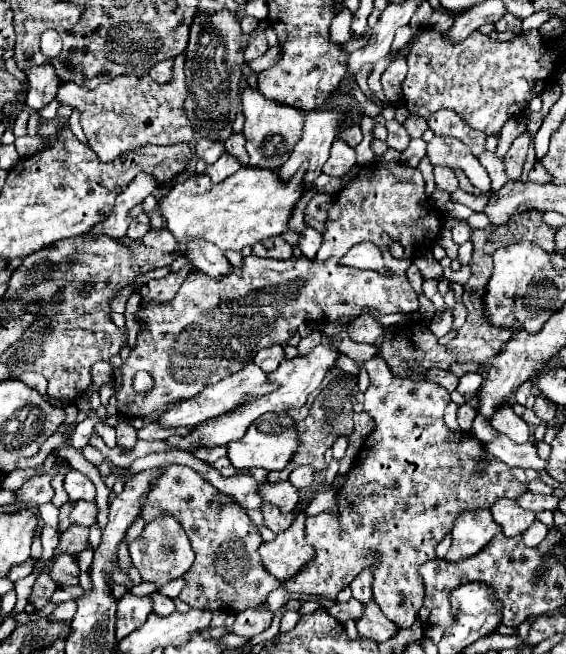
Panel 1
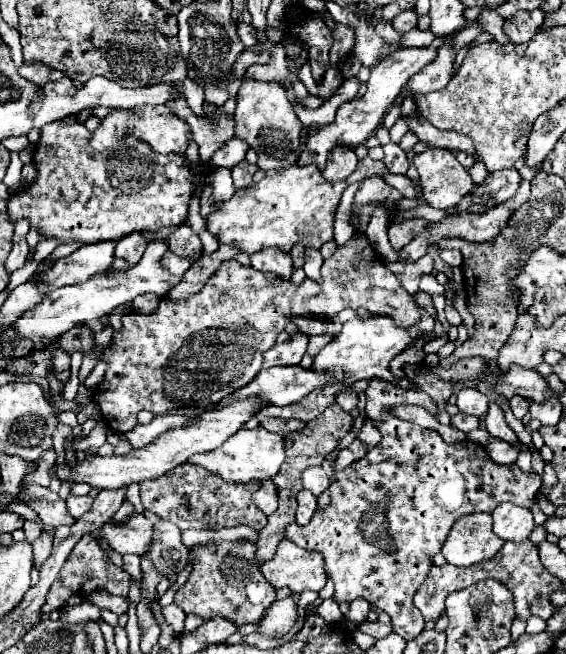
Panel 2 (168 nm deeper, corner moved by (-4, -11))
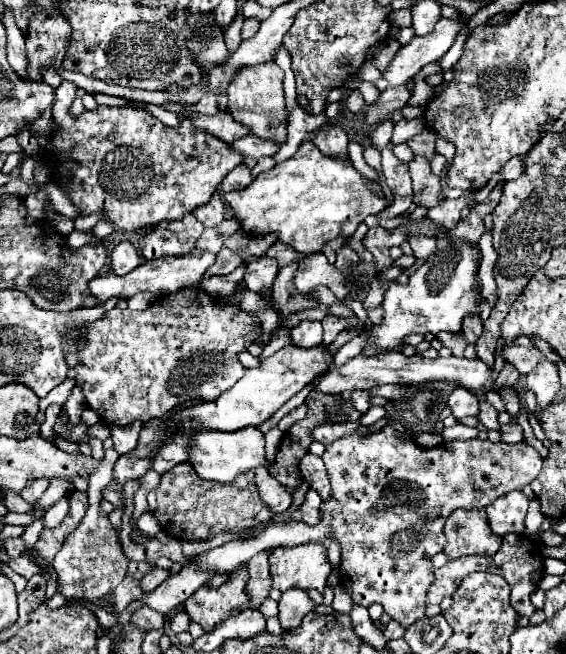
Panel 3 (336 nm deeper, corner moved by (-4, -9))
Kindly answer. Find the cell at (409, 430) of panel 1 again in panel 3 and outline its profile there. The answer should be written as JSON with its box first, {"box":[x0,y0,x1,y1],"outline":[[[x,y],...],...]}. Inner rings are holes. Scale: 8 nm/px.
{"box":[138,422,542,628],"outline":[[[392,422],[384,426],[374,436],[362,436],[358,432],[340,438],[326,446],[326,452],[322,454],[322,460],[328,470],[328,478],[332,484],[332,496],[330,500],[322,502],[320,506],[320,522],[310,526],[304,522],[282,522],[266,528],[262,534],[250,540],[236,540],[228,542],[224,546],[212,548],[200,556],[194,556],[190,564],[182,566],[182,570],[176,576],[170,576],[164,580],[156,590],[144,592],[138,602],[144,606],[156,610],[156,612],[170,612],[180,602],[184,602],[188,596],[192,596],[200,586],[204,586],[214,574],[224,574],[234,570],[236,566],[248,562],[254,554],[260,550],[270,550],[278,546],[296,546],[306,542],[324,542],[326,538],[332,538],[340,544],[342,550],[342,562],[340,562],[340,574],[344,580],[344,590],[352,596],[354,604],[370,606],[374,602],[382,604],[384,610],[396,620],[402,628],[410,628],[416,620],[424,616],[424,600],[426,590],[430,582],[434,580],[434,568],[430,564],[430,556],[442,552],[446,538],[444,538],[444,522],[456,508],[466,510],[484,510],[490,506],[496,498],[512,492],[522,490],[528,486],[542,468],[540,454],[528,446],[526,442],[517,444],[492,444],[490,440],[465,440],[451,441],[440,444],[436,448],[422,448],[416,442],[416,436],[410,428],[402,426],[400,422]],[[406,536],[414,536],[414,542],[406,542]]]}

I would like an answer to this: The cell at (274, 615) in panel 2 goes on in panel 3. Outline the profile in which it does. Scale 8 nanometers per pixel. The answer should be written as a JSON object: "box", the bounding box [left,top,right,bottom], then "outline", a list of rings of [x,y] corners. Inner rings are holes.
{"box":[278,588,314,630],"outline":[[[290,588],[286,592],[282,592],[282,598],[278,602],[280,606],[280,624],[284,630],[290,630],[290,628],[296,628],[302,618],[314,610],[314,602],[308,598],[306,590],[298,590],[298,588]]]}

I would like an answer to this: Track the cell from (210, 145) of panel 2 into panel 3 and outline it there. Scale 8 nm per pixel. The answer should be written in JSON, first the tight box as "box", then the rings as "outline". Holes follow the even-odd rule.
{"box":[184,110,248,144],"outline":[[[226,110],[226,112],[218,112],[214,116],[206,116],[206,114],[198,114],[198,112],[190,112],[184,116],[186,120],[190,120],[190,124],[196,128],[196,130],[202,130],[202,132],[208,132],[208,134],[214,134],[216,138],[220,138],[222,142],[230,144],[242,136],[248,134],[246,126],[234,122],[232,114]]]}

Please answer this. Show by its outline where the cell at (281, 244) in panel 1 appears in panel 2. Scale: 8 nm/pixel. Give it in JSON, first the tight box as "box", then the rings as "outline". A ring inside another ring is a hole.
{"box":[250,248,292,280],"outline":[[[266,248],[258,254],[250,256],[250,266],[258,268],[260,272],[268,272],[278,276],[280,280],[290,280],[292,276],[292,258],[288,252],[278,252],[278,248]]]}

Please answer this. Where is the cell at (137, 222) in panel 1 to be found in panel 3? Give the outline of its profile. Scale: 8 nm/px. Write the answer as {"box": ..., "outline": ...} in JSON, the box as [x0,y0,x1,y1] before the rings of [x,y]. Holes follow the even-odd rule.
{"box":[110,240,142,274],"outline":[[[126,240],[118,242],[114,246],[110,258],[112,258],[112,268],[116,274],[128,274],[142,262],[142,256],[136,250],[136,246],[132,242],[126,242]]]}

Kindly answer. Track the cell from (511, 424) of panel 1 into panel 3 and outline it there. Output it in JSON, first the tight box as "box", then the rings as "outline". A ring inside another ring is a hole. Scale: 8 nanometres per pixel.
{"box":[478,400,500,430],"outline":[[[486,400],[480,402],[480,414],[478,414],[478,420],[480,420],[488,430],[500,430],[500,424],[498,424],[498,412],[496,412],[494,406],[488,404]]]}

